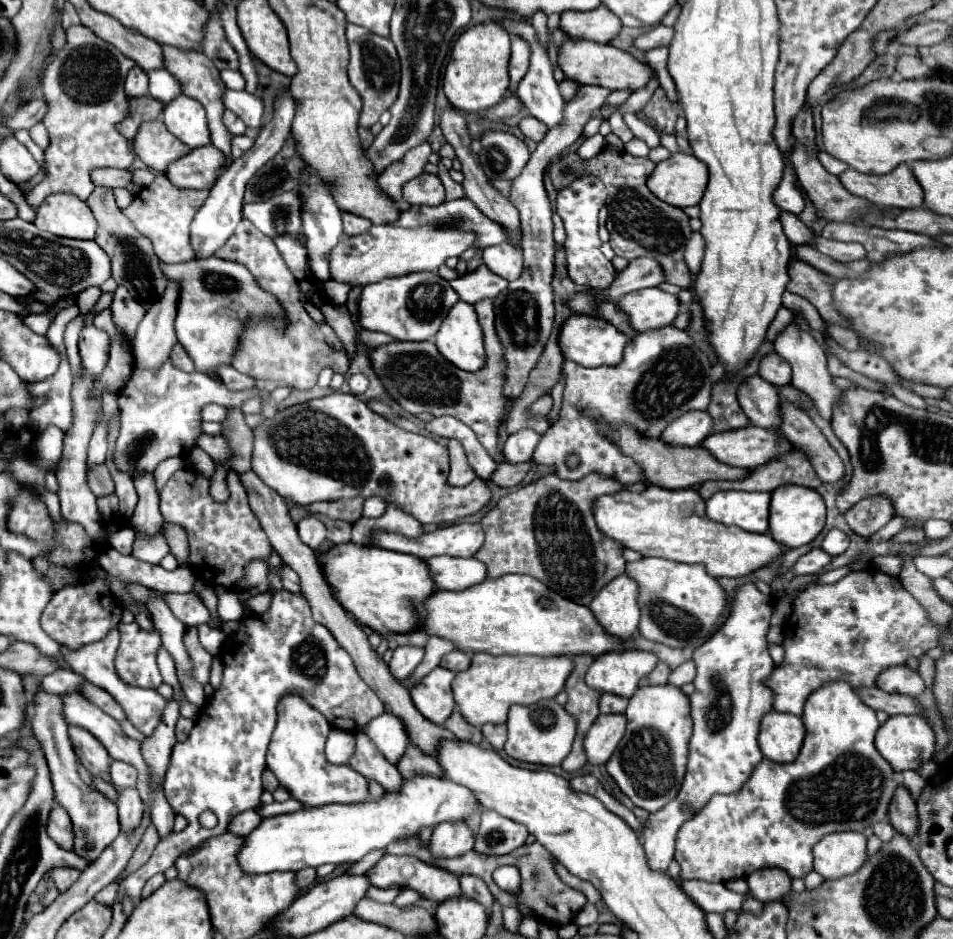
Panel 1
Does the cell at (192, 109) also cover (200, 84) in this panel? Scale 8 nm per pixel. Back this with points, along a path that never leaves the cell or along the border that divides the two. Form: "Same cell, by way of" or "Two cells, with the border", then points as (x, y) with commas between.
Two cells, with the border (183, 93), (186, 96), (191, 96), (192, 98), (199, 100), (202, 103), (202, 106), (204, 106), (211, 134), (211, 143)

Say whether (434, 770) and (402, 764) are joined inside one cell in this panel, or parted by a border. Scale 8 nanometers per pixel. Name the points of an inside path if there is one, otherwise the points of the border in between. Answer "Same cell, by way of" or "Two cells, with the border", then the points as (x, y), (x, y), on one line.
Same cell, by way of (418, 763)

